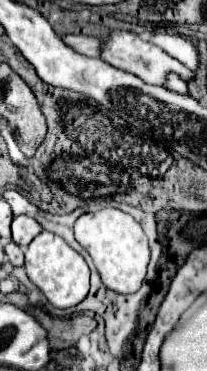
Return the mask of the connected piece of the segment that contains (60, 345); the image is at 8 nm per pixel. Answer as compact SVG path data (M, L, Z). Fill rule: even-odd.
M77 315L77 317L71 317L71 319L53 317L53 329L47 327L49 343L55 351L69 349L77 343L77 339L91 333L95 327L97 327L97 321L93 317L87 317L87 315ZM81 323L83 323L83 327L79 329Z

